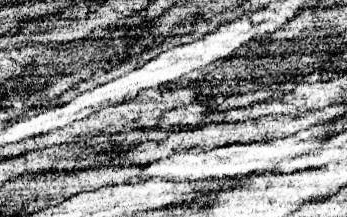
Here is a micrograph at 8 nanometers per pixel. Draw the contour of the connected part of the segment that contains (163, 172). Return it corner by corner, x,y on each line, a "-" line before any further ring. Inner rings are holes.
275,138
275,140
265,140
265,142
249,142
249,144
229,144
221,146
209,152
199,152
199,154
189,154
189,152
175,152
169,158
151,162
141,166
141,172
137,180
149,180
149,178
163,178
169,182
183,182
191,180
197,182
199,178
223,178
223,176
241,176
247,172
263,170
269,164
283,162
285,156
297,152
295,138
-
293,142
293,144
291,144

